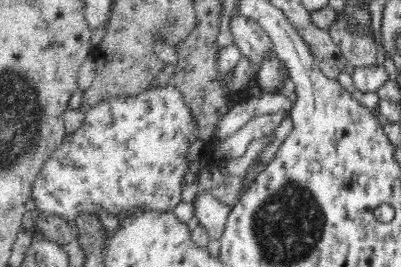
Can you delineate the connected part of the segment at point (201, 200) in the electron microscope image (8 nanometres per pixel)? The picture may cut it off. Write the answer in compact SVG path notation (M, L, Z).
M202 192L193 198L194 215L211 240L220 240L231 206L218 201L211 193Z

